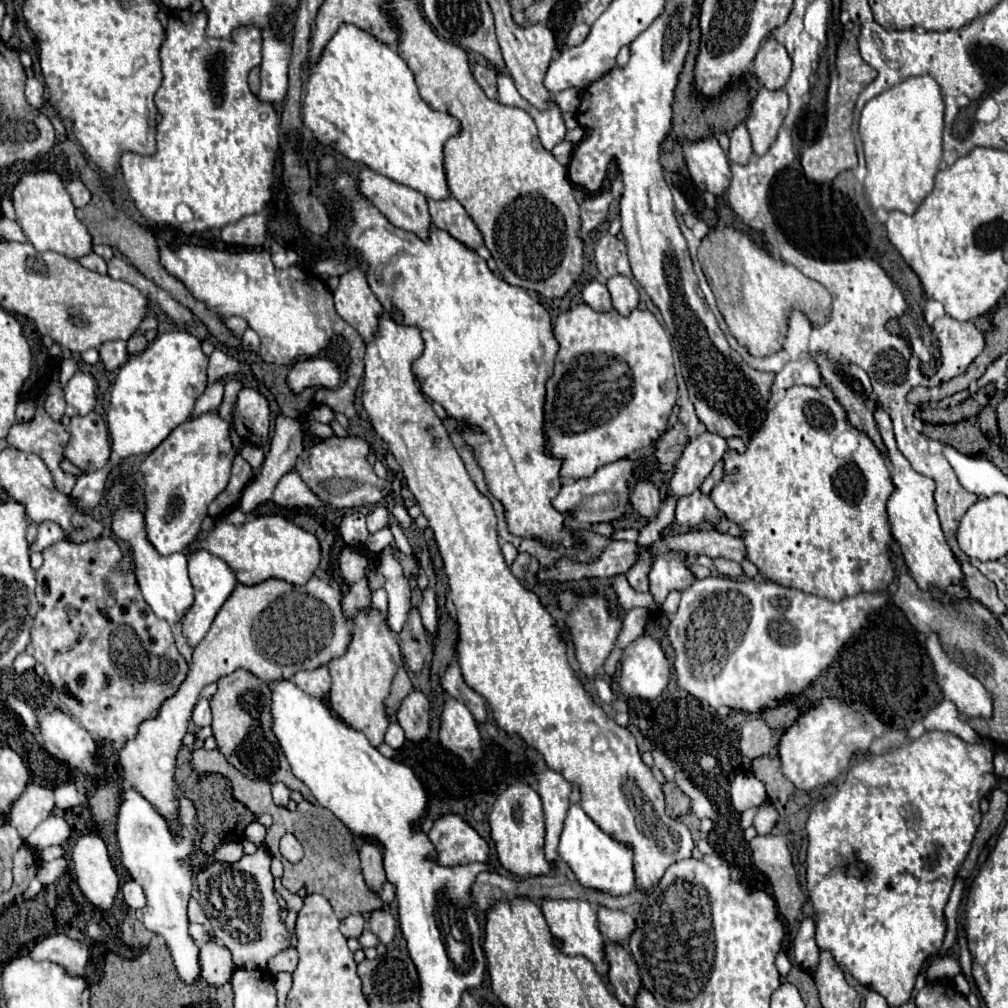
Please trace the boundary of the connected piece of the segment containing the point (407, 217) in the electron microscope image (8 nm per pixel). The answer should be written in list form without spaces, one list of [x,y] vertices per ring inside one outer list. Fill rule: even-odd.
[[[362,167],[360,169],[360,175],[358,175],[358,187],[360,191],[386,215],[386,219],[400,227],[400,229],[406,229],[406,231],[412,231],[416,233],[418,237],[428,237],[428,231],[432,227],[432,219],[430,219],[430,213],[428,213],[428,201],[424,199],[424,195],[420,195],[418,191],[410,189],[410,187],[404,187],[380,173],[374,173],[370,167]]]

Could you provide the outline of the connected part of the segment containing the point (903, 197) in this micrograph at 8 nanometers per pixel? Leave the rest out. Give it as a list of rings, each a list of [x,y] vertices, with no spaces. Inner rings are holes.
[[[930,75],[908,77],[870,99],[860,117],[860,137],[866,155],[868,175],[864,191],[870,207],[902,211],[912,215],[934,187],[942,159],[944,101],[938,83]]]

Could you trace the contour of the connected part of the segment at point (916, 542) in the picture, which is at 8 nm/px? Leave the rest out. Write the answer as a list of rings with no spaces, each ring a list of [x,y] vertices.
[[[876,403],[874,419],[876,419],[876,427],[882,435],[882,441],[886,445],[886,455],[890,459],[890,477],[892,477],[892,485],[894,485],[894,491],[886,503],[886,513],[888,513],[892,537],[900,545],[912,577],[916,579],[916,583],[922,589],[928,589],[930,585],[942,589],[944,601],[952,601],[956,597],[968,597],[968,591],[958,583],[958,579],[964,577],[960,571],[960,565],[958,565],[956,557],[952,555],[952,551],[944,539],[944,533],[940,529],[940,521],[938,521],[936,507],[934,507],[932,479],[916,473],[912,469],[912,465],[908,463],[908,459],[898,451],[894,433],[892,433],[892,421],[880,403]]]

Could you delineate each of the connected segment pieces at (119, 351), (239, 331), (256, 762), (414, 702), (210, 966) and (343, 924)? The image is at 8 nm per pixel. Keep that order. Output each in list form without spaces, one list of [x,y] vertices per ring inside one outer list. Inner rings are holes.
[[[106,341],[100,347],[100,361],[108,371],[116,371],[126,363],[126,359],[128,359],[126,341]]]
[[[228,317],[224,323],[226,323],[226,327],[232,331],[232,335],[238,337],[238,339],[244,335],[244,331],[246,331],[246,327],[248,327],[242,317]]]
[[[236,669],[234,673],[220,677],[218,691],[210,699],[210,707],[214,715],[212,733],[216,739],[216,747],[224,753],[230,765],[234,765],[240,773],[256,781],[268,781],[268,783],[282,781],[288,789],[300,791],[304,799],[308,799],[310,803],[316,803],[308,787],[292,775],[290,765],[278,745],[278,739],[270,729],[272,727],[270,691],[258,677],[254,677],[246,669]]]
[[[414,689],[410,691],[398,707],[398,723],[402,725],[406,739],[422,741],[430,731],[430,703],[428,697]]]
[[[210,941],[204,947],[200,947],[200,967],[202,979],[210,985],[224,985],[230,981],[234,973],[230,951],[218,945],[216,941]]]
[[[356,913],[356,915],[350,915],[350,917],[346,917],[344,921],[340,921],[340,931],[342,931],[342,935],[344,935],[346,939],[350,939],[350,937],[360,937],[362,931],[364,931],[364,925],[366,925],[364,915]]]

